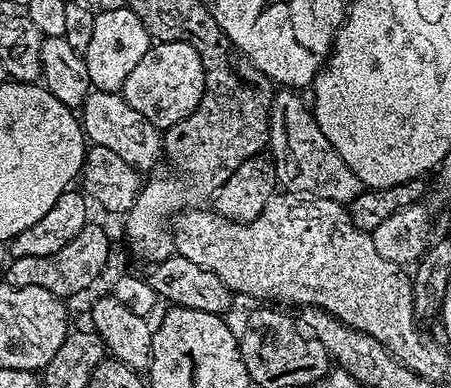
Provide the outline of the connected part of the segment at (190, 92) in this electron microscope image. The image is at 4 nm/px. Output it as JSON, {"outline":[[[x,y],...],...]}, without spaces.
{"outline":[[[164,40],[151,43],[148,54],[128,74],[120,94],[136,114],[144,114],[147,122],[165,130],[196,110],[205,89],[206,75],[200,54],[183,40]]]}

